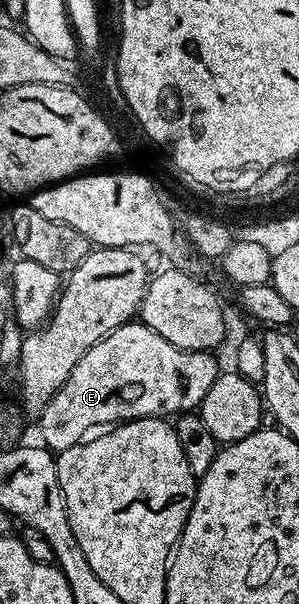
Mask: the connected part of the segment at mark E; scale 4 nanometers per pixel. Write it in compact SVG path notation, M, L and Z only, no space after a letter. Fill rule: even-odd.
M143 324L121 325L107 334L102 341L95 343L95 347L91 347L91 351L87 351L87 355L83 355L83 359L75 363L75 371L67 375L67 383L59 387L51 403L47 403L47 407L39 414L42 437L40 440L46 449L60 451L81 444L86 440L87 434L98 427L109 427L114 423L134 421L140 417L165 419L170 416L168 413L180 415L196 410L207 391L211 391L211 383L215 383L219 375L217 361L213 356L209 351L187 351L175 347L167 343L163 335L151 331Z

